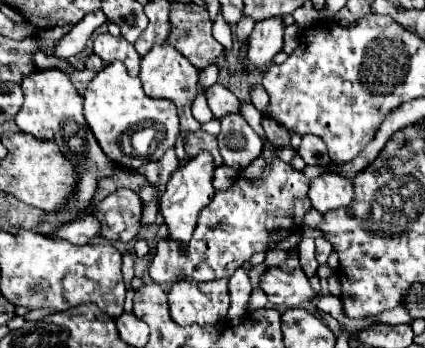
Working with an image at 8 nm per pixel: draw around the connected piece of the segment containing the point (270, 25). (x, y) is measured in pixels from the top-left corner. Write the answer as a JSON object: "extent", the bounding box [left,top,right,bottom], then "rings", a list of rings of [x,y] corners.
{"extent":[247,18,285,66],"rings":[[[267,18],[263,22],[257,22],[249,36],[247,60],[255,66],[271,62],[271,58],[283,48],[283,30],[285,24],[281,18]]]}

